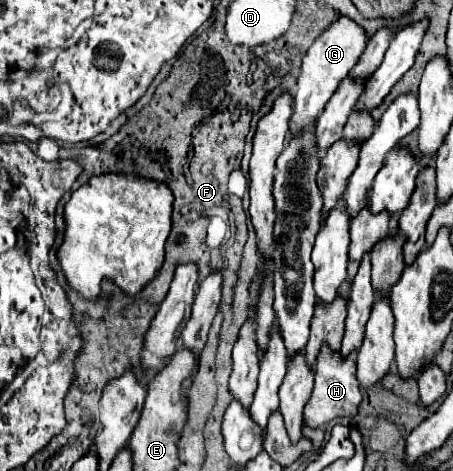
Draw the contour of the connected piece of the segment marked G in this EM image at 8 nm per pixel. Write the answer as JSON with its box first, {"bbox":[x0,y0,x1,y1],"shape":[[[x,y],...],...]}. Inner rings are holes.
{"bbox":[289,18,367,136],"shape":[[[339,18],[337,22],[333,22],[333,26],[329,26],[329,30],[325,30],[313,42],[313,46],[309,48],[309,52],[303,58],[301,74],[297,78],[297,88],[295,88],[295,98],[293,98],[293,114],[289,118],[291,136],[301,134],[303,130],[307,130],[315,124],[317,116],[323,112],[325,104],[335,94],[335,90],[339,88],[345,74],[349,74],[349,70],[357,64],[359,56],[365,50],[365,44],[367,44],[365,30],[349,18]]]}

